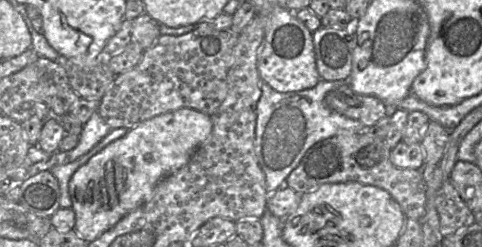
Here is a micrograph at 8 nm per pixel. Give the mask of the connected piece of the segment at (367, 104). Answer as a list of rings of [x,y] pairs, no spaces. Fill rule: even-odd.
[[[349,79],[338,89],[330,91],[325,97],[325,102],[332,110],[360,121],[366,128],[387,115],[391,117],[392,113],[392,108],[378,98],[354,93],[349,85]]]

